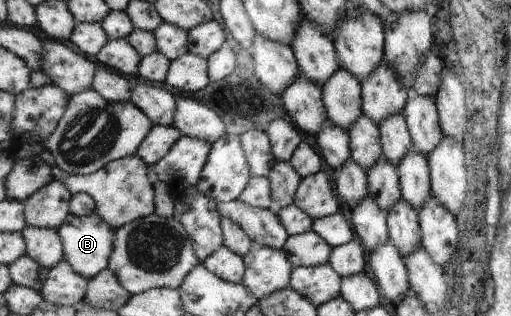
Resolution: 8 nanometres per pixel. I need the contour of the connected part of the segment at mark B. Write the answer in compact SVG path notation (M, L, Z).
M96 211L90 216L83 217L71 214L59 231L65 246L65 259L73 265L76 272L82 273L92 281L109 269L115 251L117 231L104 217L101 217Z

